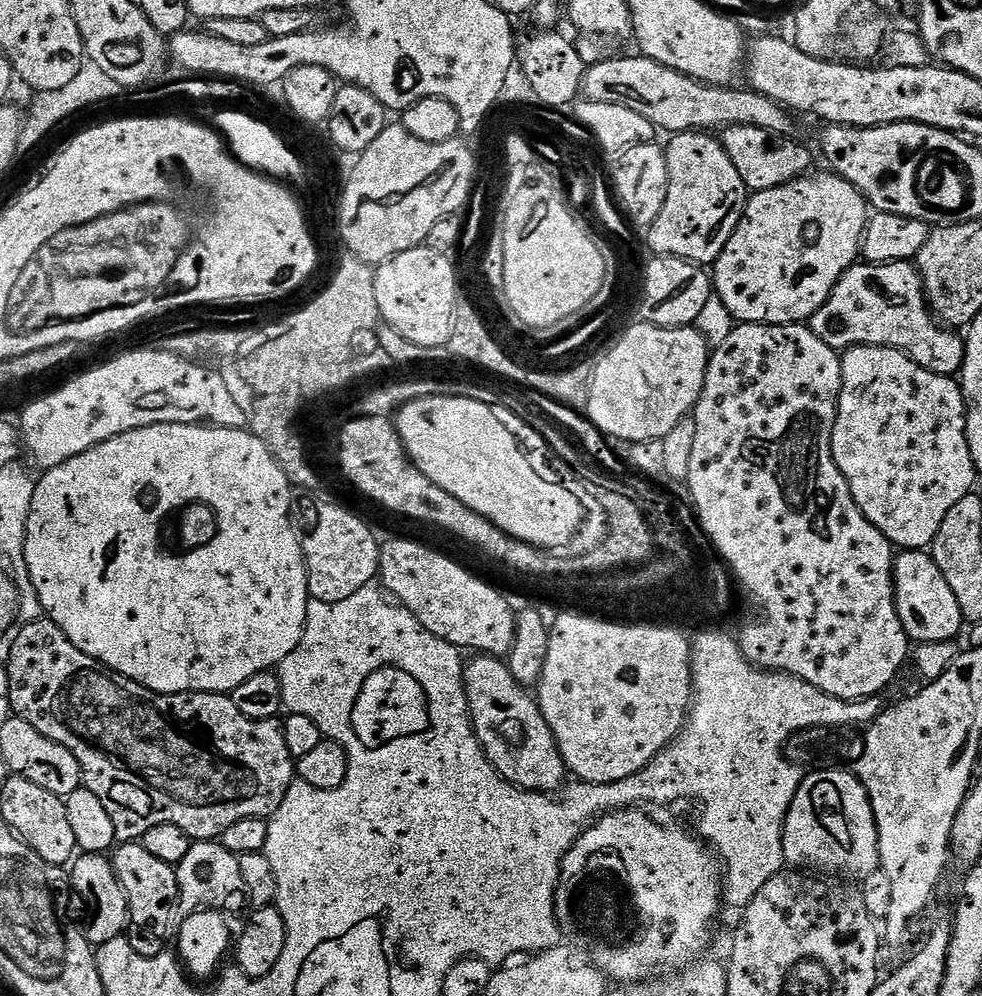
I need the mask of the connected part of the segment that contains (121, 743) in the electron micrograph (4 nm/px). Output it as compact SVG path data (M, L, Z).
M41 618L30 620L23 625L25 628L16 636L16 641L12 644L12 649L8 652L6 663L8 665L8 681L10 682L10 706L13 713L20 716L26 722L38 730L38 734L46 734L46 738L54 738L74 758L78 758L80 775L83 787L88 788L100 801L102 806L106 806L106 811L110 814L110 819L114 821L116 839L120 842L136 842L146 834L153 826L179 826L181 830L186 830L186 834L193 842L201 840L215 841L234 822L242 822L242 818L271 818L282 806L282 798L290 790L290 786L297 779L296 761L293 760L289 748L286 746L286 734L283 723L279 719L275 720L255 720L246 718L238 706L234 706L231 695L222 692L175 692L173 696L167 696L161 692L152 692L149 688L143 688L138 682L110 670L104 664L99 664L94 658L82 654L66 634L52 620Z

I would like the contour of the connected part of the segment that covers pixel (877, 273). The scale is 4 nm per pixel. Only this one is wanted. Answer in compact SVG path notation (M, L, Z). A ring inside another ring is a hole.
M895 260L889 264L869 264L857 262L834 286L830 298L818 309L810 321L810 326L826 346L837 350L847 350L857 344L897 348L905 352L918 366L934 374L955 377L964 367L965 337L959 331L941 326L934 319L934 313L928 307L928 297L924 295L924 283L915 263L907 260Z

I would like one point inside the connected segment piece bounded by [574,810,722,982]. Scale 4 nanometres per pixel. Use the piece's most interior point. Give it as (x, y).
(679, 884)

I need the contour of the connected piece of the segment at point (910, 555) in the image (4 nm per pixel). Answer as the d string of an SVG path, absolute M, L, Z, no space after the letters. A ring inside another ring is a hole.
M901 551L892 566L892 585L896 591L898 618L902 618L909 641L925 644L959 637L960 627L962 632L966 621L958 606L958 598L954 598L954 590L950 590L946 578L942 578L942 570L938 570L934 558L927 551Z

